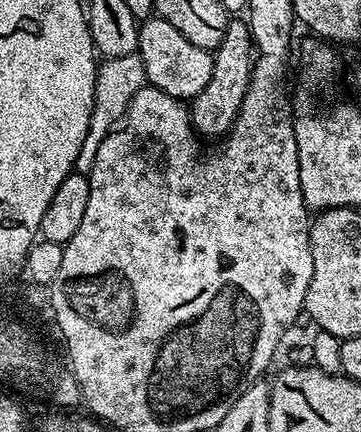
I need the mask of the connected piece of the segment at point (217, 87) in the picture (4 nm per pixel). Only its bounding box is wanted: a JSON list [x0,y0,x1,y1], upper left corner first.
[188,19,255,139]

